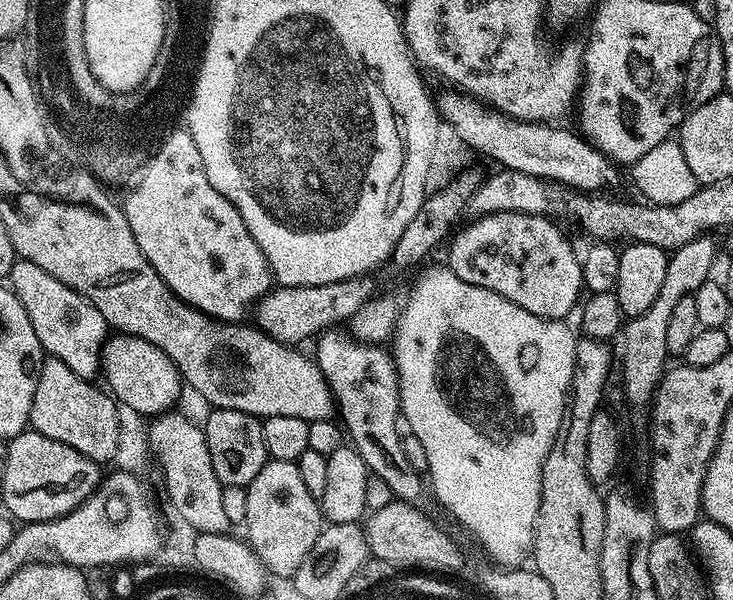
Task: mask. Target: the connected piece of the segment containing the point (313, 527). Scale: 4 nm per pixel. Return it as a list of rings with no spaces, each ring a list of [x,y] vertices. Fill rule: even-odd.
[[[269,459],[246,486],[246,518],[242,525],[248,531],[246,543],[256,551],[265,569],[276,576],[291,578],[310,554],[310,546],[318,542],[322,531],[319,499],[306,490],[295,460],[282,462]]]

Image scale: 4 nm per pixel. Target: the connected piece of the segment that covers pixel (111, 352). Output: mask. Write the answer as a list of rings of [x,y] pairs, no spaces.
[[[109,335],[102,353],[102,376],[108,379],[106,388],[125,409],[140,416],[155,418],[177,407],[176,399],[182,389],[180,369],[154,342],[146,342],[137,336]]]

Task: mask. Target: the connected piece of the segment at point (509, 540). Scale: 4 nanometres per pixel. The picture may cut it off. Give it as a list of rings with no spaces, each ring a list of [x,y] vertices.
[[[447,266],[441,268],[425,267],[416,285],[412,288],[408,300],[403,301],[400,318],[396,323],[396,331],[390,341],[390,355],[396,361],[396,373],[400,379],[400,410],[403,423],[408,423],[407,431],[416,435],[426,450],[427,479],[430,481],[430,492],[444,503],[444,508],[460,524],[465,524],[476,535],[477,540],[497,560],[504,570],[519,568],[532,555],[532,539],[534,526],[540,509],[542,494],[542,466],[554,446],[558,430],[564,421],[568,407],[568,398],[572,390],[572,379],[576,369],[577,333],[564,320],[547,320],[538,318],[538,314],[530,314],[530,310],[522,310],[522,306],[514,306],[502,294],[494,294],[494,290],[482,290],[482,286],[470,286],[470,282],[462,282],[458,274],[454,274]]]

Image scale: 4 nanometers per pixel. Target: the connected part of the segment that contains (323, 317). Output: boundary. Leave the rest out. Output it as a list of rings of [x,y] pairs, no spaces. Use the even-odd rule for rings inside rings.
[[[367,275],[346,278],[322,286],[273,287],[271,292],[267,292],[254,305],[255,327],[280,344],[296,346],[301,343],[299,340],[310,339],[311,341],[319,337],[321,332],[327,332],[335,326],[343,325],[351,320],[354,314],[358,314],[361,306],[371,300],[377,291],[372,279],[371,275]]]

